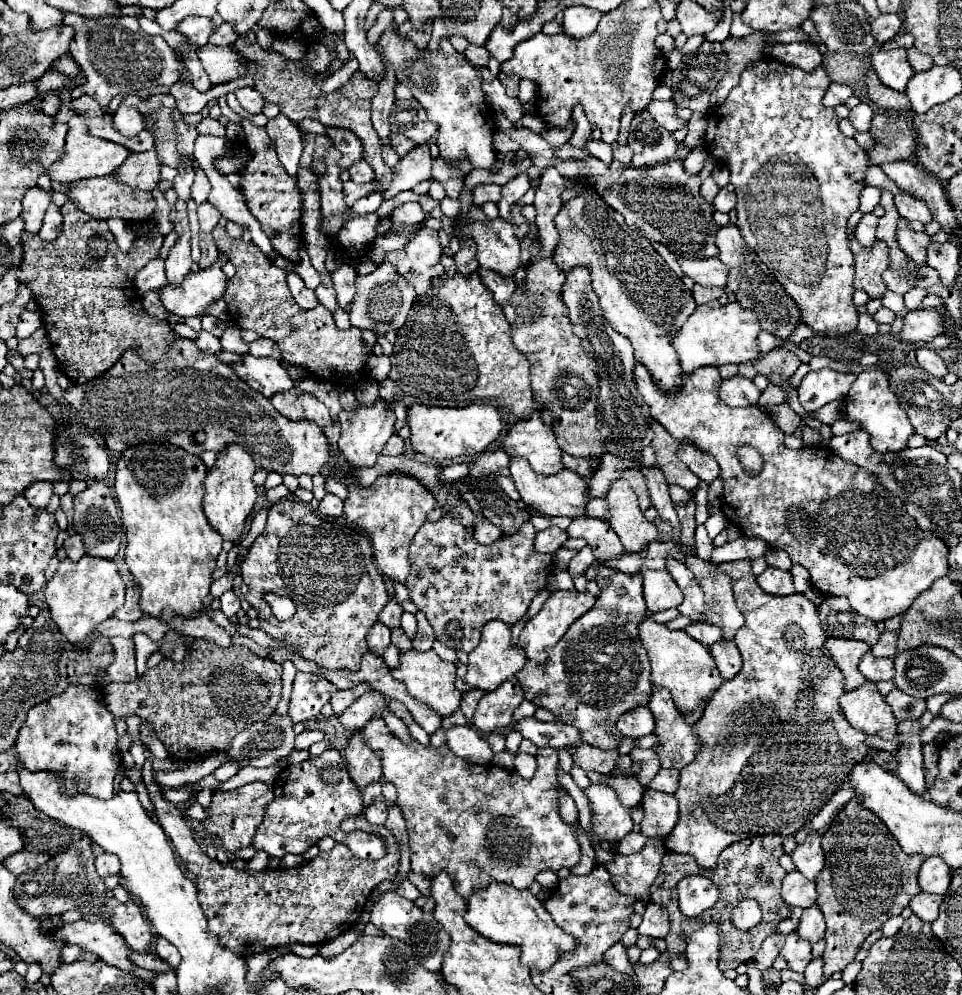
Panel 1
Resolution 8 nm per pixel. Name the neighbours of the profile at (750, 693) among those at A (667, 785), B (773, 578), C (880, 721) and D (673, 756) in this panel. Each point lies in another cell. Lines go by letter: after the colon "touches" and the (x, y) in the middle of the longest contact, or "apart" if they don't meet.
A: touches (677, 781)
B: touches (770, 593)
C: touches (847, 719)
D: touches (699, 751)

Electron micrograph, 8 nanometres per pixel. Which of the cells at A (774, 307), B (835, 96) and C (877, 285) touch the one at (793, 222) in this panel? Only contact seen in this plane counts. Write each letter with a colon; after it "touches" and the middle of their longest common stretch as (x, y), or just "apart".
A: touches (770, 271)
B: touches (823, 97)
C: touches (853, 260)

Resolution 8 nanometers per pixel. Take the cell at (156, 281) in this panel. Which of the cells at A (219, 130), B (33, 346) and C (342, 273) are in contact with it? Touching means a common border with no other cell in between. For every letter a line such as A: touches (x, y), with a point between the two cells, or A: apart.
A: apart
B: apart
C: apart

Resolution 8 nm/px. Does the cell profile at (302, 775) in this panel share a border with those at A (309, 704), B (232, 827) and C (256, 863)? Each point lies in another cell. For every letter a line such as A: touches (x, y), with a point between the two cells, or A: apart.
A: apart
B: touches (264, 815)
C: touches (264, 852)

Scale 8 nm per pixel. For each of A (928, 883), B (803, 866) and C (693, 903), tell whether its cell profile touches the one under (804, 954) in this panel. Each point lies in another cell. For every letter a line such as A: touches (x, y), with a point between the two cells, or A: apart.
A: apart
B: apart
C: apart

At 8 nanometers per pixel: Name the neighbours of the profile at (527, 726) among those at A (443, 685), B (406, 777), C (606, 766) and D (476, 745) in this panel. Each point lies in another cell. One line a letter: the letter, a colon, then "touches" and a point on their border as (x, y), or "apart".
A: apart
B: touches (549, 747)
C: touches (576, 746)
D: apart

